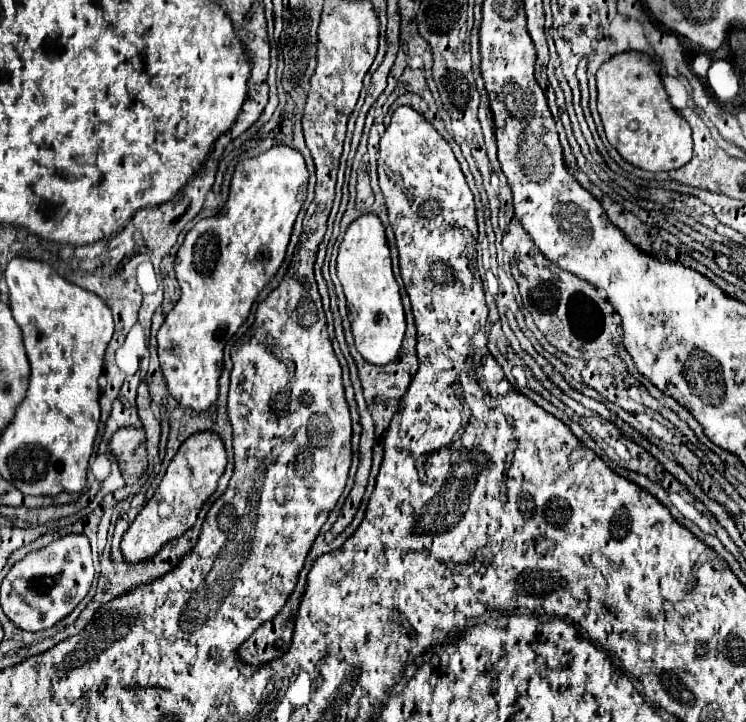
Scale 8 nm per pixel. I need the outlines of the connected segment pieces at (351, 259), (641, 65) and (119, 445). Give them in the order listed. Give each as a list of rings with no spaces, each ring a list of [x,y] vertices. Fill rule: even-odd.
[[[376,214],[356,218],[338,250],[338,278],[348,300],[348,320],[352,324],[354,344],[370,364],[388,364],[398,356],[406,332],[406,314],[402,296],[392,272],[390,248],[384,226]]]
[[[646,52],[614,54],[596,72],[598,82],[598,112],[606,130],[608,142],[620,156],[642,170],[676,170],[692,160],[690,124],[672,108],[662,78]]]
[[[120,428],[108,448],[122,470],[126,484],[134,484],[148,468],[148,450],[144,428]]]

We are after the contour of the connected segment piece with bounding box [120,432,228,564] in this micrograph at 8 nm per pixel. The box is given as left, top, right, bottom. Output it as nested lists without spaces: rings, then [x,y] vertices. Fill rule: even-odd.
[[[196,432],[192,434],[178,450],[174,460],[170,462],[156,494],[148,500],[148,504],[134,518],[130,528],[124,532],[120,542],[120,552],[126,564],[138,564],[140,560],[150,560],[160,552],[168,540],[182,536],[188,528],[194,526],[200,508],[214,494],[220,476],[224,474],[228,464],[228,454],[224,448],[224,440],[212,432]]]

